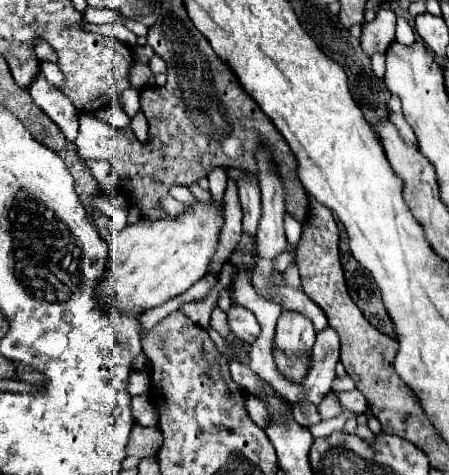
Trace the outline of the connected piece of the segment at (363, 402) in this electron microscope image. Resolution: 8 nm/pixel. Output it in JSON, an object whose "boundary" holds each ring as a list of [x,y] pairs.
{"boundary":[[[351,390],[351,392],[339,392],[339,400],[341,400],[341,406],[353,414],[361,414],[361,412],[367,412],[369,410],[369,404],[367,404],[367,398],[359,392],[359,390]]]}

